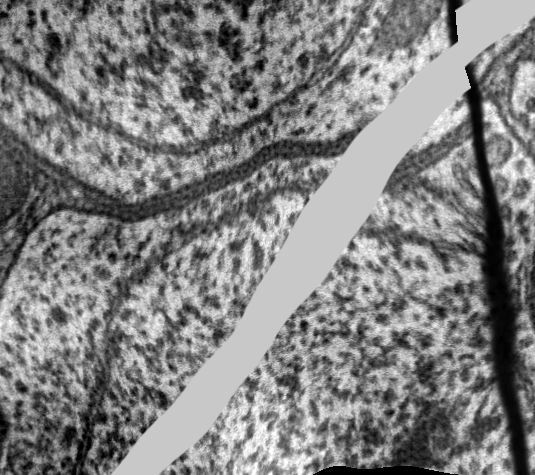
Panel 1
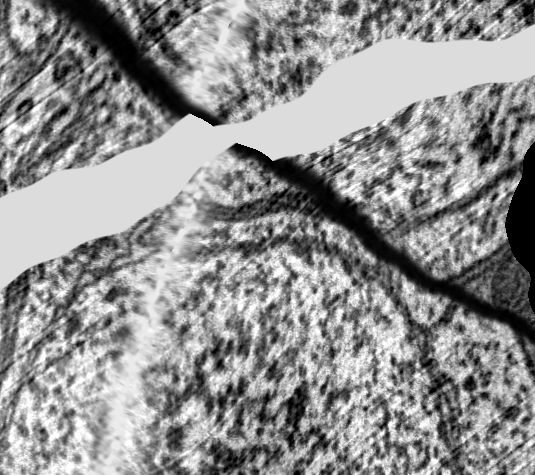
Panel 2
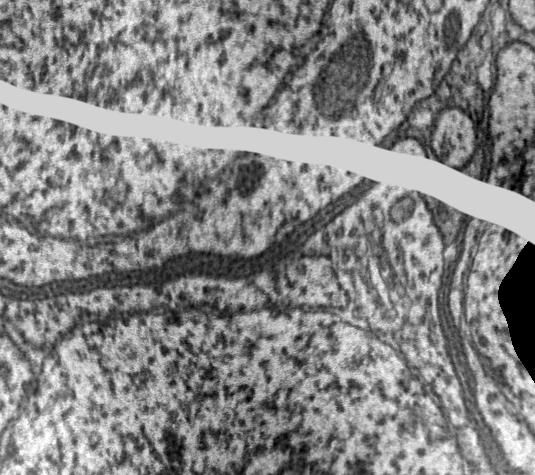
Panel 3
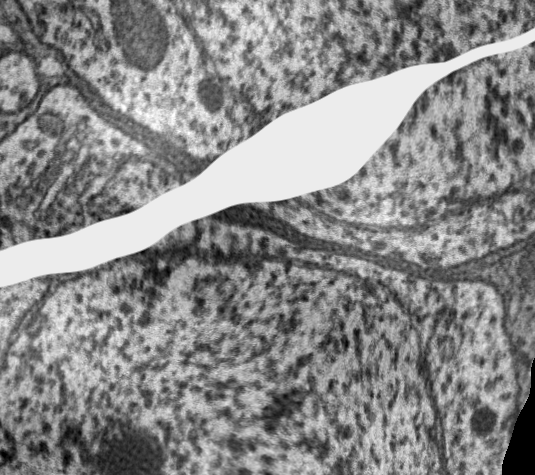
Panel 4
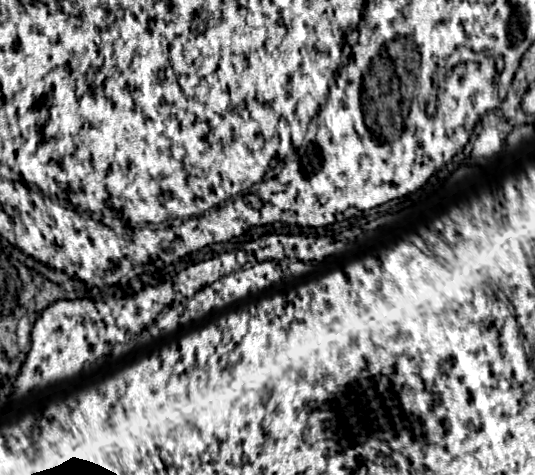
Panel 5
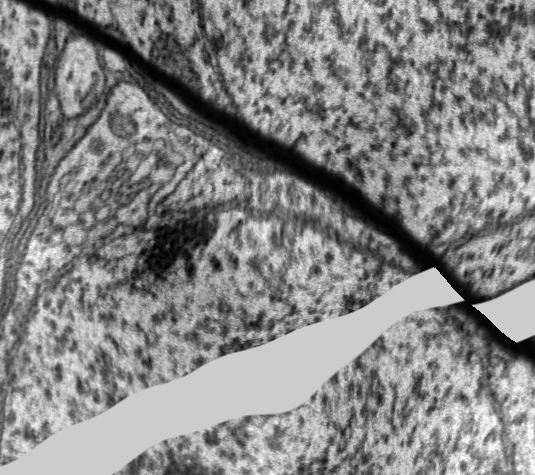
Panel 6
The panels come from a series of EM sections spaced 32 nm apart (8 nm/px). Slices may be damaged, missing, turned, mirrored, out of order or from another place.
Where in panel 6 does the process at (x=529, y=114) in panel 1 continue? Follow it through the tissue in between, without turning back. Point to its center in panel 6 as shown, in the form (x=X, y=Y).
(x=79, y=77)

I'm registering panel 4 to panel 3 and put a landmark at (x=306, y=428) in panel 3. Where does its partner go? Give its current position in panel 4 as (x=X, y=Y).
(x=122, y=386)

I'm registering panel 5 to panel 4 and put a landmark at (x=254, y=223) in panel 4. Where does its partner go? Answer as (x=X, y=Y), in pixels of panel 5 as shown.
(x=277, y=232)

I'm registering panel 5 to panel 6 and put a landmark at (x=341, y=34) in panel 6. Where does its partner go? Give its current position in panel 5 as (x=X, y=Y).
(x=214, y=27)

